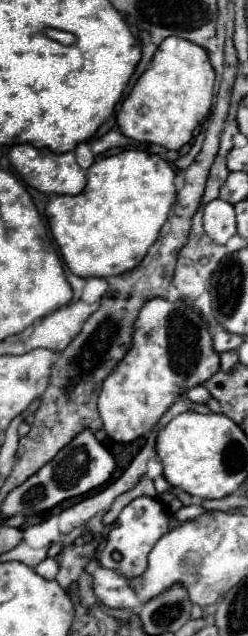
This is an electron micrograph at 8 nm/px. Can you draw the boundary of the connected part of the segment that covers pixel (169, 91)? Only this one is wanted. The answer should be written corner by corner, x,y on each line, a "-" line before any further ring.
167,37
153,55
149,69
133,85
117,113
117,125
123,135
139,143
157,143
179,151
193,137
195,127
209,115
213,103
215,71
207,51
181,37

